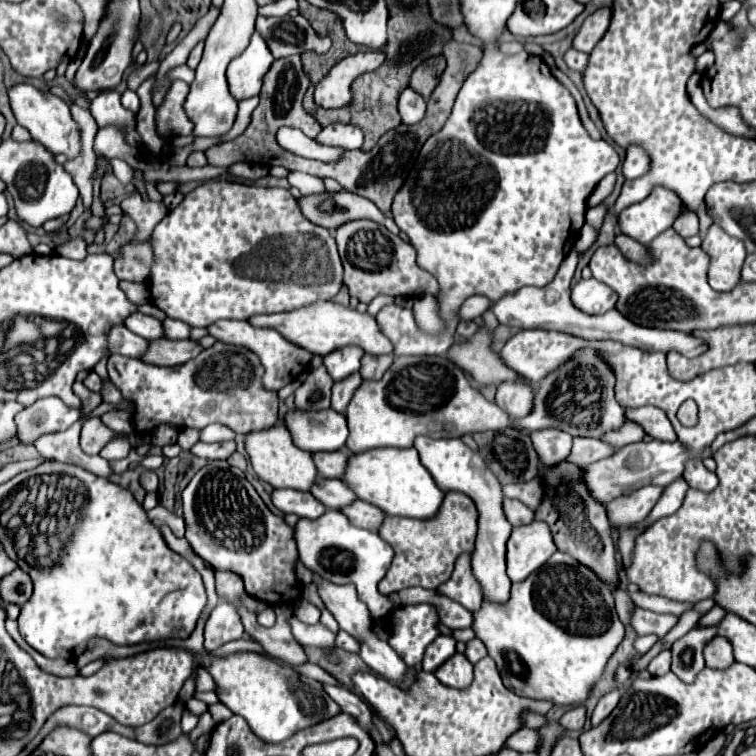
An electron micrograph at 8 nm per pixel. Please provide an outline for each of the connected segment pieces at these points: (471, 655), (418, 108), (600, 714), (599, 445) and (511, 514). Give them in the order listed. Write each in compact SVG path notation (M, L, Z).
M473 639L467 643L467 651L465 651L465 657L475 665L477 661L481 661L483 657L487 655L487 647L479 641L479 639Z
M405 89L399 97L399 115L401 121L405 125L415 125L425 117L425 109L427 109L427 101L423 97L419 97L419 93L415 93L413 89Z
M611 691L605 697L601 697L601 701L597 703L597 707L595 707L593 715L591 715L591 725L597 727L601 721L605 721L611 715L611 711L619 705L619 699L621 699L619 691Z
M575 437L573 439L573 449L567 461L575 461L577 465L591 465L595 461L601 461L605 457L611 457L617 449L605 441L599 439L589 439L589 437Z
M505 499L503 501L503 509L505 509L505 517L509 519L511 525L527 525L531 521L535 521L535 511L529 509L527 505L523 505L517 499Z

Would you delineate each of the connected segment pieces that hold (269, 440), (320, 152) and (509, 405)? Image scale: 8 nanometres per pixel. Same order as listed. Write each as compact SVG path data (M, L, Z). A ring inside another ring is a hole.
M275 425L275 427L265 429L265 431L249 433L247 441L245 441L245 447L247 447L247 453L251 457L251 465L253 465L255 473L259 475L259 479L271 483L275 489L311 491L311 487L319 479L319 473L317 473L317 467L313 463L311 453L299 449L293 443L291 433L285 425Z
M283 127L277 133L277 141L283 149L307 157L307 159L317 159L323 163L335 163L343 157L345 149L343 147L331 147L331 145L323 145L317 139L311 139L307 135L303 135L299 129L293 127Z
M527 379L505 381L497 385L495 403L499 403L501 409L507 409L511 417L523 417L523 413L531 411L531 395L533 387Z

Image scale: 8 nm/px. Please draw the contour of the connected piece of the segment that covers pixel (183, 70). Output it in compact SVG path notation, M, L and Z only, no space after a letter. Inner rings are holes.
M183 63L183 65L179 65L177 69L173 67L171 71L167 71L167 77L169 77L169 81L177 81L177 79L181 79L181 81L191 84L193 83L193 77L195 77L195 71L189 69L189 67Z

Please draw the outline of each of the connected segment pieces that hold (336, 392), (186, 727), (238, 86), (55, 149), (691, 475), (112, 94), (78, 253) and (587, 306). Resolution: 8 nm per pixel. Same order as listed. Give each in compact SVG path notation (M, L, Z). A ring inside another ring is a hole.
M355 373L355 377L347 377L347 381L337 381L333 385L333 399L331 399L331 407L339 413L345 413L349 401L353 399L355 391L359 389L359 385L363 383L361 375Z
M185 708L180 722L183 733L189 734L197 724L198 717L194 716L187 708Z
M255 31L247 49L239 57L235 57L227 67L227 83L231 95L237 101L257 95L261 91L263 77L273 65L273 61L275 59L267 49L267 41L259 31Z
M21 83L21 85L13 85L9 89L9 103L15 113L17 123L21 123L25 129L29 129L31 137L37 139L39 143L43 143L47 149L51 149L51 153L55 153L55 155L65 153L67 159L71 159L71 157L75 157L75 153L79 153L79 131L69 113L69 105L63 99L59 99L57 95L53 95L45 89L37 89L33 85Z
M687 465L687 473L683 473L683 479L689 483L689 487L699 489L699 491L713 491L719 481L713 471L709 471L705 465Z
M115 89L101 91L93 101L91 101L91 115L95 117L99 127L105 125L121 125L127 133L129 145L137 145L141 141L139 133L135 131L135 113L127 111L121 105L121 95Z
M73 237L71 241L59 245L55 251L63 257L69 257L69 259L83 259L87 255L85 247L87 247L87 243L85 243L83 237Z
M591 277L591 279L581 279L571 289L571 301L579 311L589 315L599 315L615 307L617 295L607 285Z

